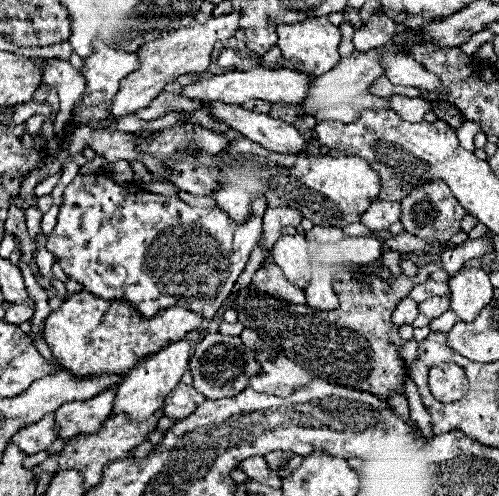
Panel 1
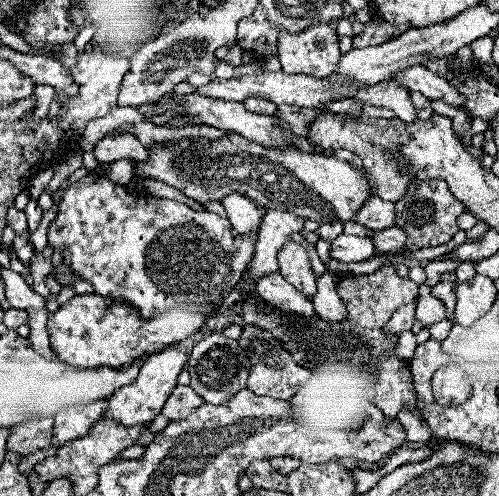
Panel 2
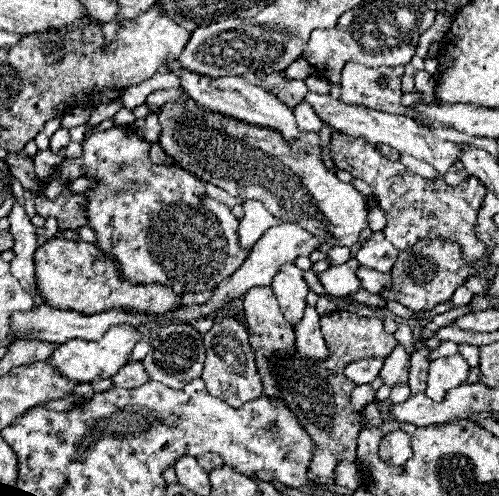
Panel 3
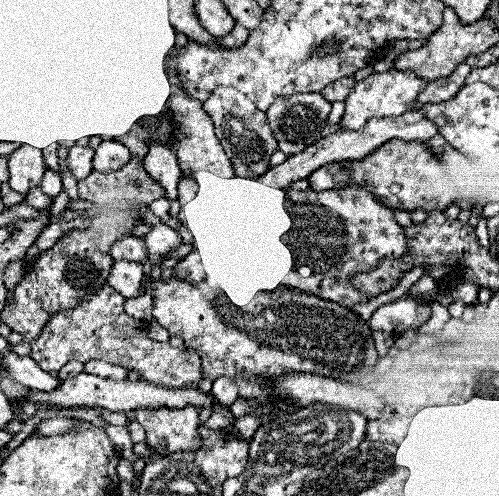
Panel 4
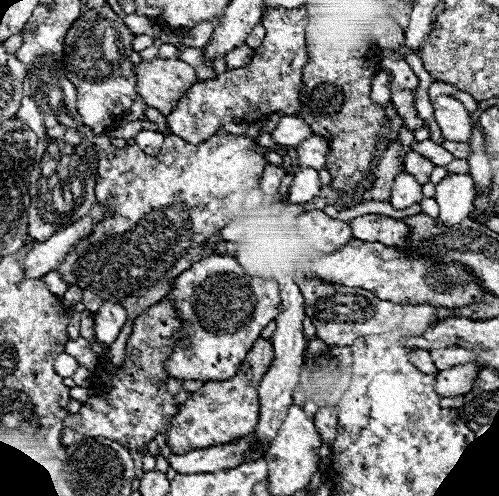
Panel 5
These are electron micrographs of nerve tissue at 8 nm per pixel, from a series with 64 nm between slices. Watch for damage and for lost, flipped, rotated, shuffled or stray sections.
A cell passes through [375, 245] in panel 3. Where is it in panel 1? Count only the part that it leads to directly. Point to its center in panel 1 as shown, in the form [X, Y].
[380, 217]

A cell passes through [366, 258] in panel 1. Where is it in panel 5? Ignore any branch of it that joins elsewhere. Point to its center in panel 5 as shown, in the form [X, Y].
[306, 185]

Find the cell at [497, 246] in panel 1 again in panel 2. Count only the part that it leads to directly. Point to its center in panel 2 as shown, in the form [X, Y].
[492, 268]

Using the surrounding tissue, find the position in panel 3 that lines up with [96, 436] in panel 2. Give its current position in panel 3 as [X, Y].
[42, 375]

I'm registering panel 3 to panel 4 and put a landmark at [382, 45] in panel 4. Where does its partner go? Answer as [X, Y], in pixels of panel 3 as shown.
[71, 411]

